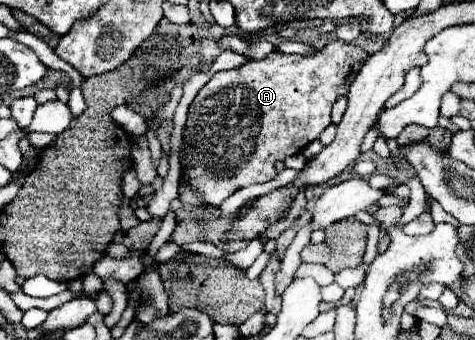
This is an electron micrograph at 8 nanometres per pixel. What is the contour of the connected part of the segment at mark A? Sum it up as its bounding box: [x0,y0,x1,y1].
[184,41,368,205]

